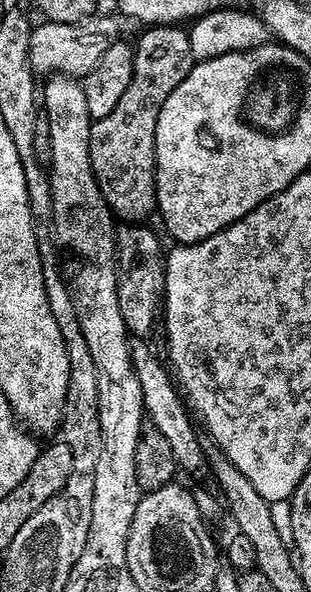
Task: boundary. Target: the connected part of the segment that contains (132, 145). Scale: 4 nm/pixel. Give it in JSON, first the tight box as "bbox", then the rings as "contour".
{"bbox":[90,24,194,224],"contour":[[[156,24],[134,42],[134,72],[130,88],[122,92],[114,112],[93,121],[90,164],[98,188],[113,215],[124,224],[144,224],[156,210],[156,125],[166,96],[186,80],[194,59],[187,29],[176,24]]]}

